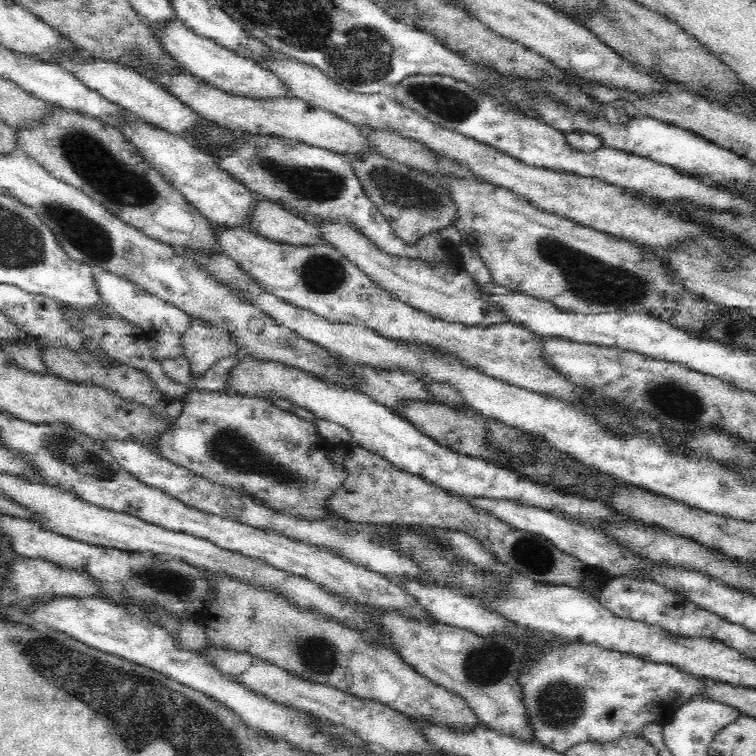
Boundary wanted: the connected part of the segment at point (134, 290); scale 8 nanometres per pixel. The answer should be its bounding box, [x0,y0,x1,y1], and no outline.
[92,269,191,333]

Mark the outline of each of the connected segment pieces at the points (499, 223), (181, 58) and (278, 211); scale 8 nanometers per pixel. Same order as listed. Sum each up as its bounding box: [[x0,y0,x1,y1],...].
[[436,176,736,336],[146,20,290,100],[248,200,328,246]]

